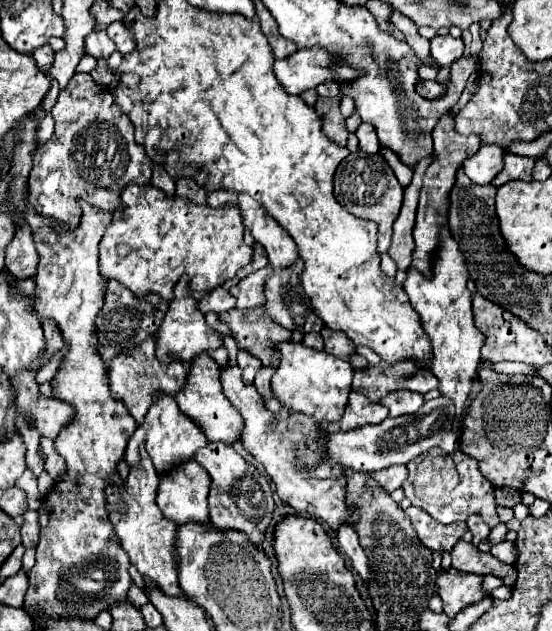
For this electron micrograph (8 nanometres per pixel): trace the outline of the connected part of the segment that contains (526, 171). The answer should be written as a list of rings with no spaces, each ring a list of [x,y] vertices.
[[[506,154],[504,156],[504,168],[500,170],[500,174],[492,180],[492,186],[500,188],[502,184],[510,182],[510,180],[532,180],[532,168],[534,168],[534,158],[522,158],[522,156],[514,156],[514,154]]]

